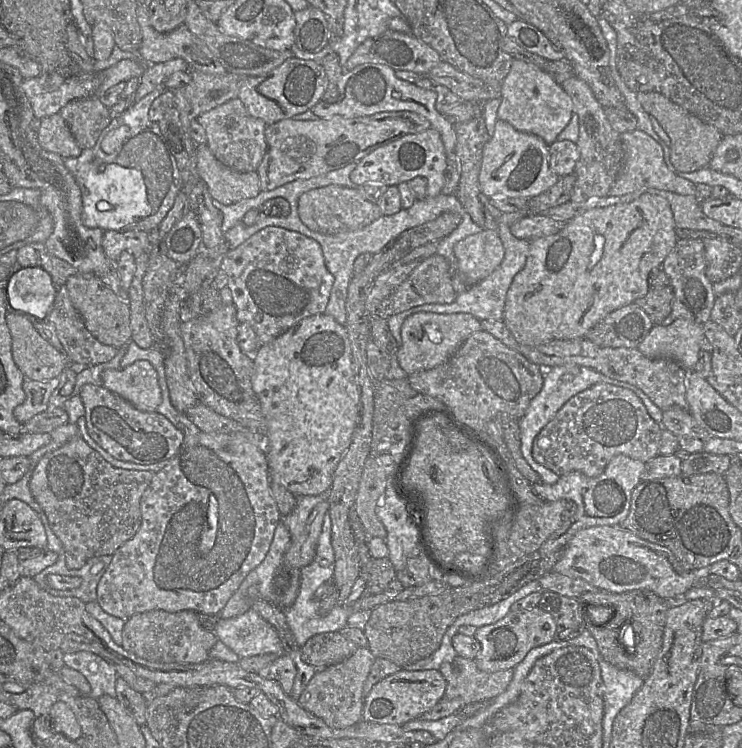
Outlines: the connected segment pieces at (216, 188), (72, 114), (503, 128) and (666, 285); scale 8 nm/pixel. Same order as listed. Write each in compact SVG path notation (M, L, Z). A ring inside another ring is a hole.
M207 144L196 146L196 170L213 200L223 205L254 198L261 192L256 171L243 173L226 167L216 159Z
M98 97L73 100L59 114L81 149L93 148L101 132L112 120L109 109L104 107Z
M498 119L494 134L483 148L479 173L481 192L487 197L504 196L527 198L541 194L554 186L559 176L549 166L549 145L540 137L516 130L508 122Z
M662 267L651 270L648 284L647 294L643 298L636 299L634 303L650 316L654 325L660 325L671 314L674 289Z

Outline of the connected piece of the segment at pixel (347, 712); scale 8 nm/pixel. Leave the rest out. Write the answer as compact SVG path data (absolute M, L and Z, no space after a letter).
M358 647L346 660L317 669L297 699L298 704L307 712L322 719L331 728L343 729L354 725L362 720L363 686L375 659L368 647Z

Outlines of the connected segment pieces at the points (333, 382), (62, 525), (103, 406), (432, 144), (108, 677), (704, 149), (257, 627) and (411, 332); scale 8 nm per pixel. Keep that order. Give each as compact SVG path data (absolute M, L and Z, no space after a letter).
M325 313L310 316L259 346L252 360L252 389L266 423L264 448L271 482L282 485L294 496L326 495L331 488L333 474L352 442L357 424L359 395L345 326Z
M75 437L57 450L46 454L36 465L30 480L30 491L47 516L49 525L61 541L66 565L80 569L93 557L110 555L134 538L142 524L141 498L155 473L113 467L82 437Z
M85 384L79 396L85 408L85 419L91 438L114 458L139 465L156 464L172 459L181 449L184 434L177 429L164 415L158 412L137 410L129 402L103 386Z
M429 128L423 132L407 134L397 141L375 149L359 162L350 174L350 180L356 187L366 184L397 186L416 177L427 180L426 197L439 195L444 185L446 152L438 131Z
M79 651L64 653L65 666L79 671L91 685L90 696L98 699L107 694L116 697L116 680L119 677L115 669L100 656Z
M642 92L636 94L643 109L657 119L670 137L670 159L676 170L694 172L708 166L723 135L715 127L704 123L661 93Z
M253 609L232 618L221 618L214 633L240 658L286 653L277 630Z
M415 313L401 327L402 346L397 351L398 363L409 376L433 369L446 363L472 334L481 330L481 321L471 314Z

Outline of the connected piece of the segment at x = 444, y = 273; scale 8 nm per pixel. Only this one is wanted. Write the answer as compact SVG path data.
M435 254L416 267L410 276L383 300L377 314L388 319L393 315L425 304L451 304L457 295L452 285L449 262L445 257Z

